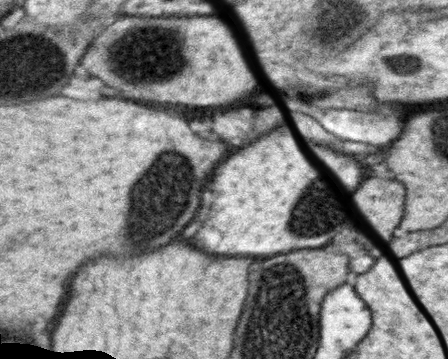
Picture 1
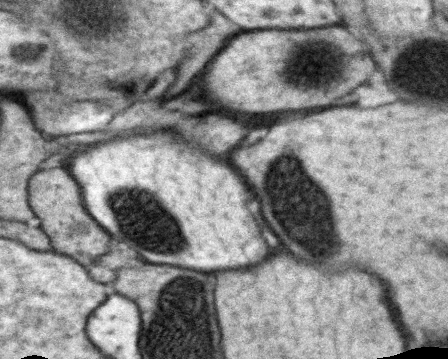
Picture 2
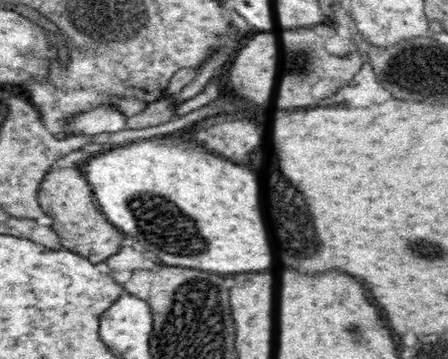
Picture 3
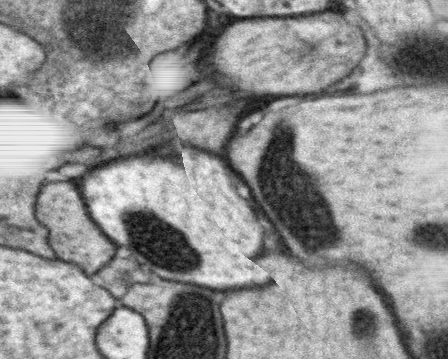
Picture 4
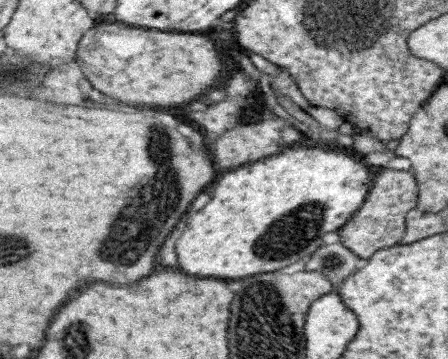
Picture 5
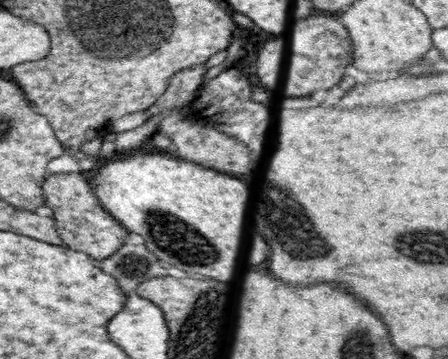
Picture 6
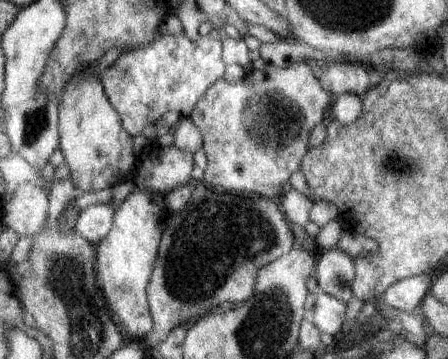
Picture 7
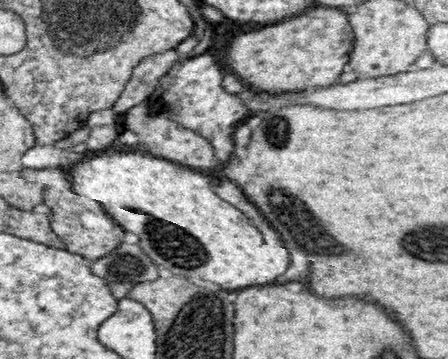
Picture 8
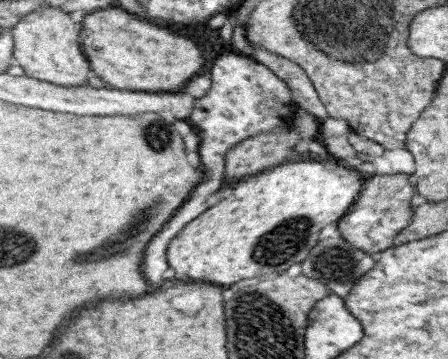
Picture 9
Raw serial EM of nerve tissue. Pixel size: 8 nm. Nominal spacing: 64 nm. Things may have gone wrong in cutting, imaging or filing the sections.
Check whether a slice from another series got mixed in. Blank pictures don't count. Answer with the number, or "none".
7

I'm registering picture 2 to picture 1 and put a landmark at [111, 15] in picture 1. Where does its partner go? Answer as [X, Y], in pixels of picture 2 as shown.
[349, 24]

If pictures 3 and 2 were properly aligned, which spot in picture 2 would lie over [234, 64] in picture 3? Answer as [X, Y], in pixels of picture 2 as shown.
[217, 64]

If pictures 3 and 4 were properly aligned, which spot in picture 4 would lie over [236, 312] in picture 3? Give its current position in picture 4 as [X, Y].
[227, 325]

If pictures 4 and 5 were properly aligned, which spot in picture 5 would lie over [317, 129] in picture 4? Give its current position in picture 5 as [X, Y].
[123, 142]

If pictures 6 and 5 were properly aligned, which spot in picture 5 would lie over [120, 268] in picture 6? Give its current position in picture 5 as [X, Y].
[345, 265]

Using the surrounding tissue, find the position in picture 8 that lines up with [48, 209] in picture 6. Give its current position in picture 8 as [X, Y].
[47, 212]

